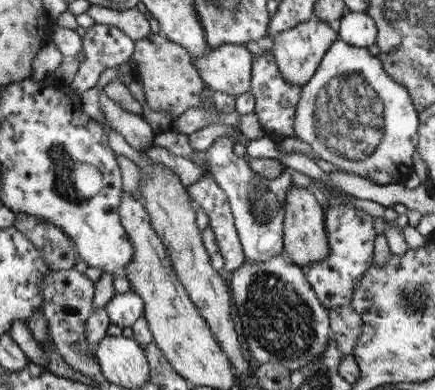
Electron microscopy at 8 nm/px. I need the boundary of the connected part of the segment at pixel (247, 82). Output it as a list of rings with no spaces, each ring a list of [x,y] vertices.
[[[222,43],[216,49],[198,57],[192,55],[200,78],[213,91],[226,92],[235,97],[252,87],[253,54],[243,45]]]

